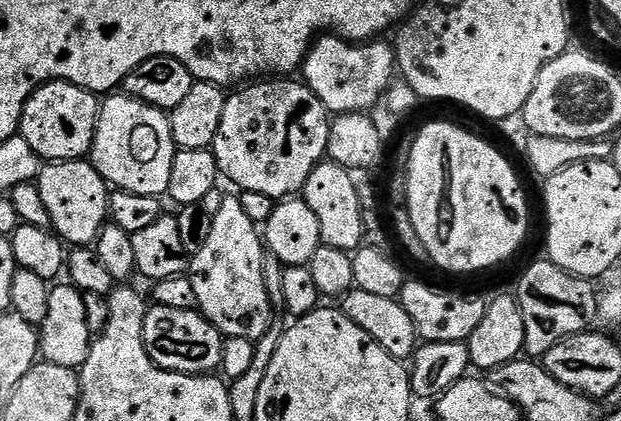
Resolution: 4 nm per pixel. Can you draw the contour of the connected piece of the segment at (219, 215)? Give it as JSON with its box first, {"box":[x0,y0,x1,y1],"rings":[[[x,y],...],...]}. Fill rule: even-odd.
{"box":[190,198,274,341],"rings":[[[239,198],[222,200],[220,208],[215,208],[210,237],[202,253],[190,259],[190,278],[200,314],[225,337],[246,337],[259,341],[274,321],[265,274],[266,247],[257,224],[246,217],[246,209],[242,209]]]}

